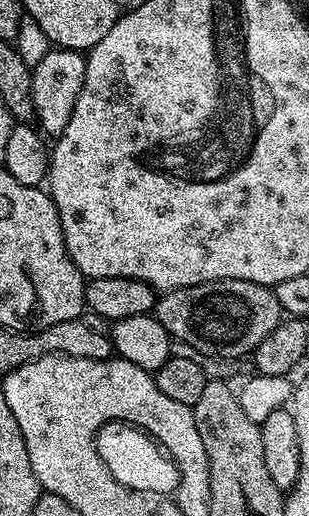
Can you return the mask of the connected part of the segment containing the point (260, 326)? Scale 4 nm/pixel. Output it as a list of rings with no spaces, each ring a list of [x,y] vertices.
[[[213,280],[163,292],[155,299],[152,315],[174,340],[192,346],[201,357],[235,362],[254,353],[284,319],[273,287],[243,280]]]

